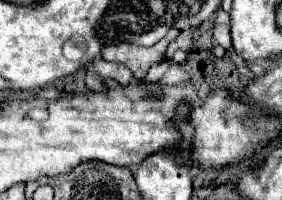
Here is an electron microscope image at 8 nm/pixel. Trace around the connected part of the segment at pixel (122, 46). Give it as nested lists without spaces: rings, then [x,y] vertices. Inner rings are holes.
[[[171,28],[169,34],[167,34],[163,40],[159,40],[155,46],[151,46],[151,48],[135,46],[135,44],[129,44],[129,42],[109,44],[109,46],[105,46],[105,48],[101,50],[101,56],[103,56],[105,60],[125,64],[125,66],[133,72],[133,76],[135,76],[137,80],[141,80],[141,78],[149,72],[151,64],[163,62],[165,50],[167,50],[169,42],[173,42],[173,40],[177,38],[177,34],[179,34],[179,30],[177,30],[177,28]]]

